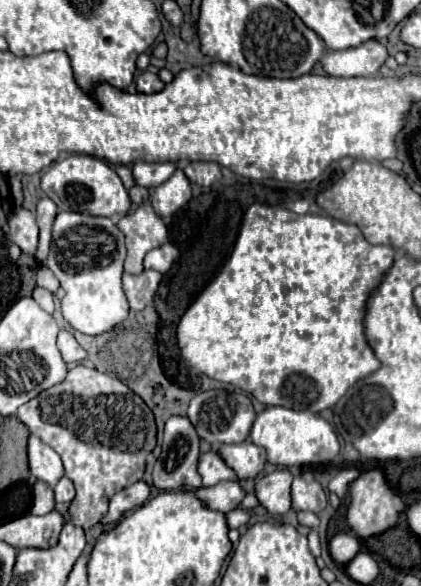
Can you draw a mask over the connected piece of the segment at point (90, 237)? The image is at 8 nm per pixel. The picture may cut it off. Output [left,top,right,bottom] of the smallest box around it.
[45,211,129,335]

